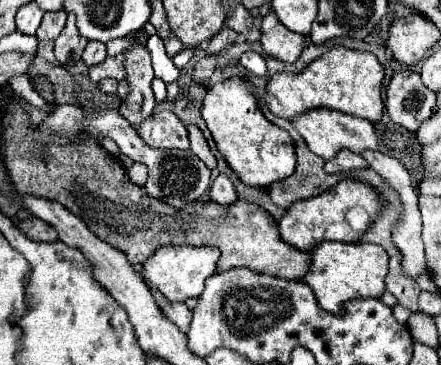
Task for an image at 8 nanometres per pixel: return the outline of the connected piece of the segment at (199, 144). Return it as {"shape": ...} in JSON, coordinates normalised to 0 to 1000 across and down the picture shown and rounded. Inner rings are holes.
{"shape":[[[429,342],[424,353],[429,353],[429,381],[433,381],[433,414],[438,414],[474,463],[488,463],[488,458],[492,458],[492,436],[488,436],[488,425],[478,419],[478,408],[474,408],[460,364],[451,359],[451,348]]]}

